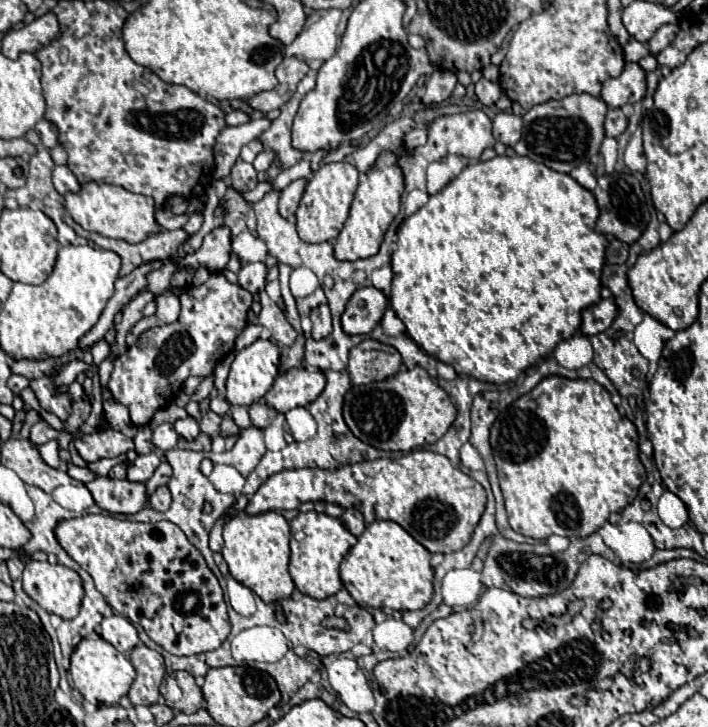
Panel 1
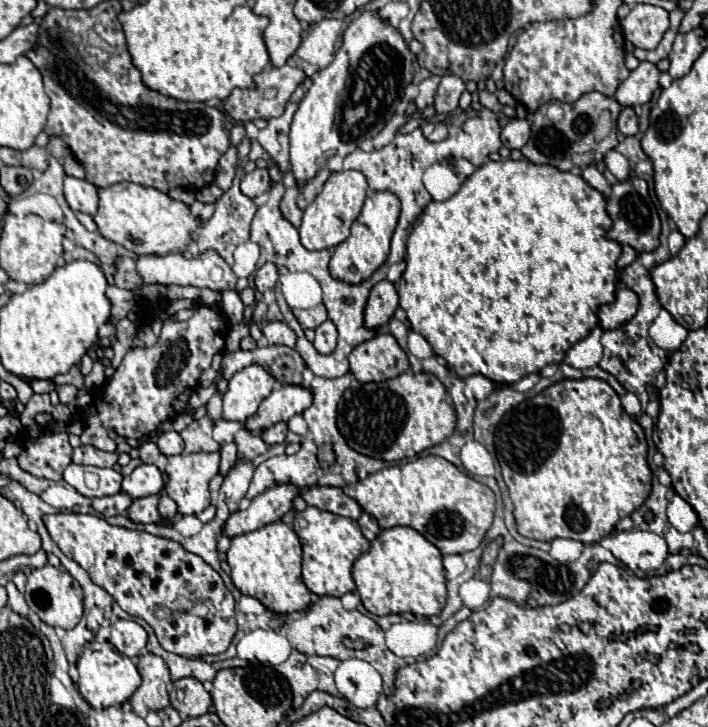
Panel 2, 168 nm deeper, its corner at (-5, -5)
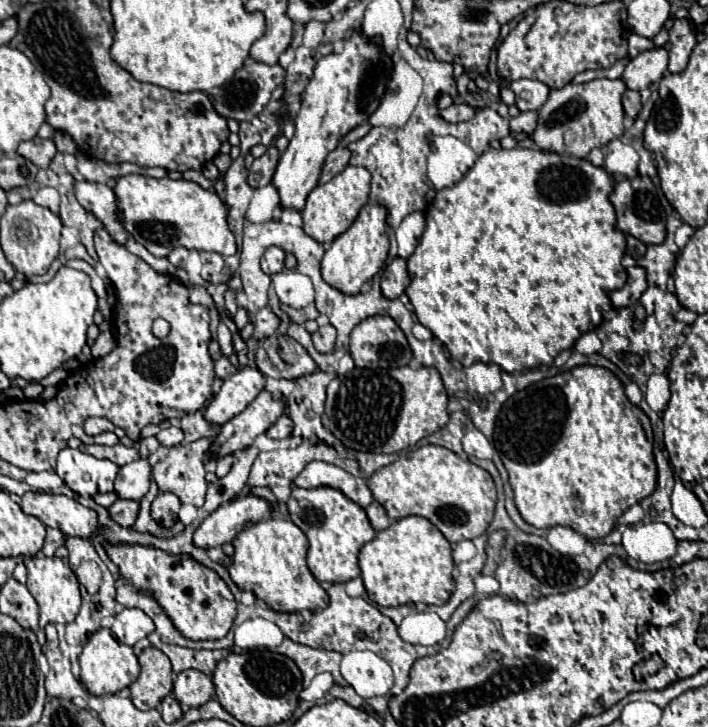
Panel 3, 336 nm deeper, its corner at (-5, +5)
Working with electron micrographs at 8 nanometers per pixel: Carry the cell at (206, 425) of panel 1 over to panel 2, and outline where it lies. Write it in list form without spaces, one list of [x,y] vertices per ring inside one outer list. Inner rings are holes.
[[[216,392],[210,400],[208,400],[208,416],[212,420],[220,420],[222,418],[222,394]]]

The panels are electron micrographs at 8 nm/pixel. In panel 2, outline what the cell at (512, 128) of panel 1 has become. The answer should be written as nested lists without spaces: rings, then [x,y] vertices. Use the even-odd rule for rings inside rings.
[[[512,118],[504,128],[502,128],[502,142],[506,148],[522,148],[530,138],[530,122]]]

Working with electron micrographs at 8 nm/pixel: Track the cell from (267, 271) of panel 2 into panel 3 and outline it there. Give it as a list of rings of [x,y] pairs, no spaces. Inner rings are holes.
[[[276,246],[268,248],[264,252],[264,256],[262,256],[262,270],[264,270],[264,274],[272,276],[272,274],[280,272],[282,268],[284,268],[284,250],[280,250]]]

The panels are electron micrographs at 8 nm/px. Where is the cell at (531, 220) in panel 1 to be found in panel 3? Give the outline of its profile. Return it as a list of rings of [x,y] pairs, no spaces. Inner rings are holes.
[[[532,148],[486,150],[458,184],[436,192],[426,212],[426,228],[418,240],[414,254],[408,258],[410,286],[406,288],[406,296],[410,298],[420,324],[424,324],[448,348],[450,356],[458,360],[462,366],[486,362],[498,364],[504,372],[522,372],[540,364],[552,364],[554,356],[560,350],[572,348],[578,336],[582,336],[586,330],[594,330],[602,322],[604,312],[612,310],[608,292],[618,290],[626,284],[626,270],[620,264],[626,250],[626,236],[620,230],[616,230],[614,206],[608,200],[610,192],[612,182],[604,168],[592,166],[584,158],[576,158],[570,154],[550,154]]]

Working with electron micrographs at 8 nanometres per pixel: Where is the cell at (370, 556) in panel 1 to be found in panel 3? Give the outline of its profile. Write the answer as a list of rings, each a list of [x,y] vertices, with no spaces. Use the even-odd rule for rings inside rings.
[[[406,516],[380,530],[374,540],[362,546],[360,576],[368,598],[380,606],[400,606],[408,602],[444,604],[454,592],[452,548],[442,532],[420,516]]]

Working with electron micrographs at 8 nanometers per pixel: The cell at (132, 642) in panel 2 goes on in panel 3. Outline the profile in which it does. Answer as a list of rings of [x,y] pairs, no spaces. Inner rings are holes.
[[[124,608],[120,614],[116,614],[112,630],[120,634],[124,644],[134,646],[138,640],[146,638],[154,630],[154,622],[138,608]]]

